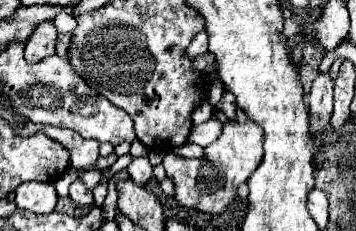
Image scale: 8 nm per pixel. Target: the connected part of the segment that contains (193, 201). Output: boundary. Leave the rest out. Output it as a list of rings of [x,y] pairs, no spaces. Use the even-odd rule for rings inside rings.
[[[225,121],[221,135],[205,147],[205,155],[199,159],[183,159],[169,155],[163,159],[167,177],[175,183],[175,201],[183,207],[191,207],[203,213],[223,213],[237,197],[237,187],[249,179],[253,169],[263,159],[263,133],[253,121],[237,123]]]

